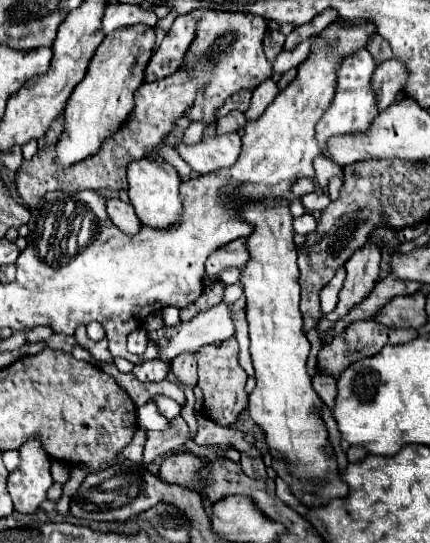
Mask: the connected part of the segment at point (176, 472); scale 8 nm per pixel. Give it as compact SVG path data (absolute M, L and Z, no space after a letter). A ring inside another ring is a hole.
M178 451L172 453L164 459L164 463L160 465L160 477L166 483L178 483L178 485L186 485L190 489L202 491L202 483L198 477L198 471L204 467L206 463L198 457L194 457L188 451Z

